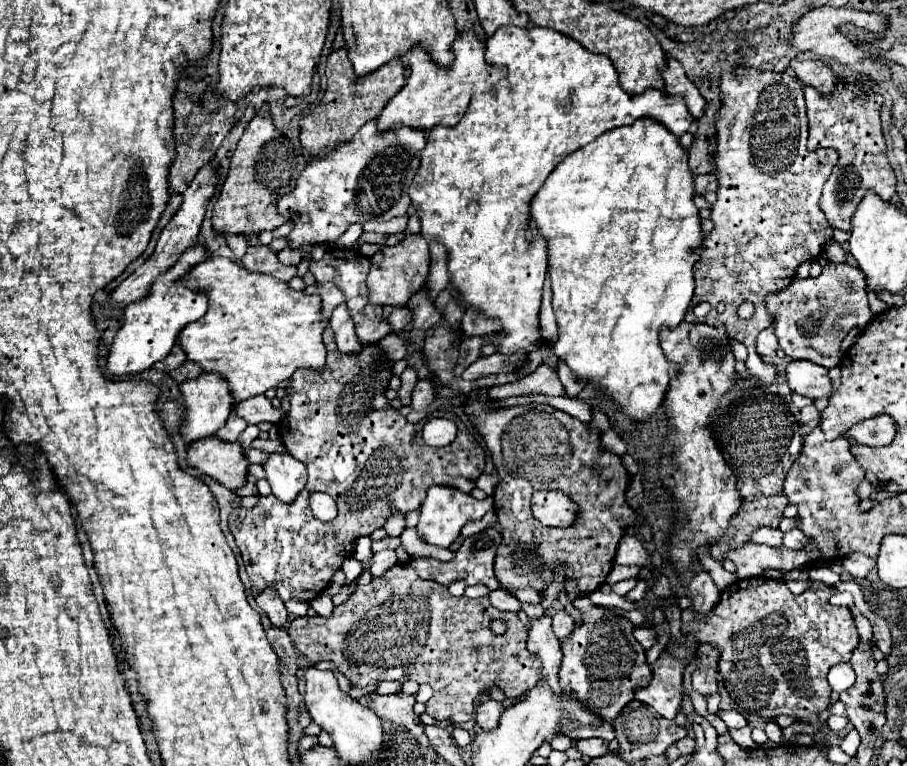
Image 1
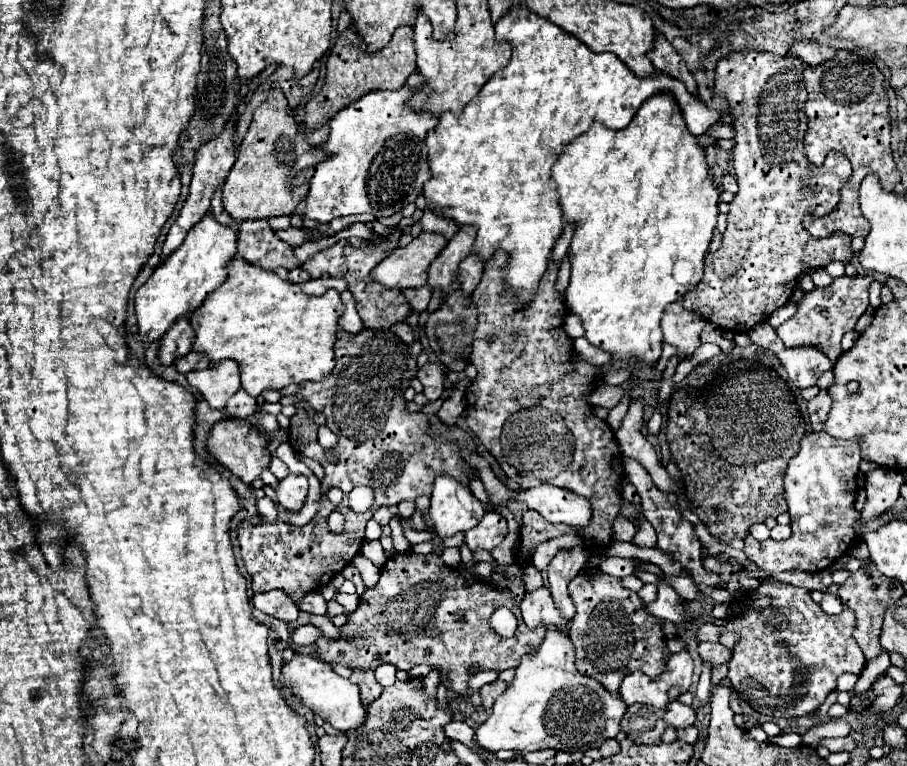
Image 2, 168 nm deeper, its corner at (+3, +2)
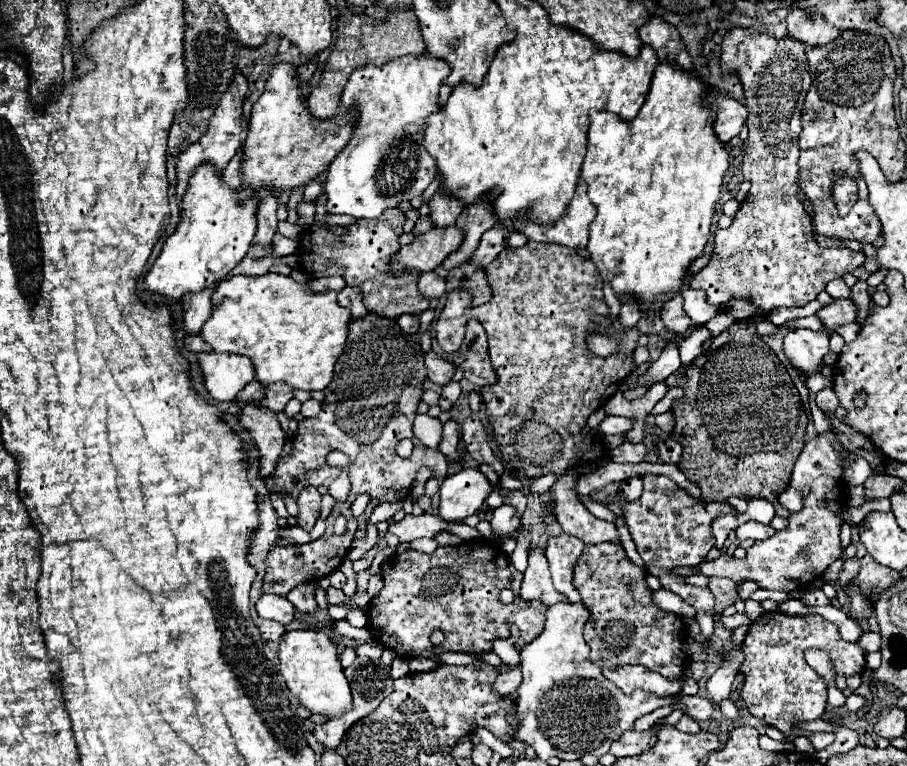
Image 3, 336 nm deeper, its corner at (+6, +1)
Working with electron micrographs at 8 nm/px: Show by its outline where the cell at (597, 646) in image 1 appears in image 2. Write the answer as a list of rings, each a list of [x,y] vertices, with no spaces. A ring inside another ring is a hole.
[[[594,554],[586,570],[592,570],[594,574],[578,574],[570,582],[570,596],[576,604],[576,616],[570,620],[568,634],[576,646],[576,668],[578,672],[596,678],[600,684],[604,684],[610,692],[618,692],[618,684],[628,672],[640,670],[640,672],[650,672],[650,676],[660,676],[666,670],[666,660],[670,658],[670,650],[666,648],[666,640],[662,634],[662,620],[646,612],[646,604],[638,598],[636,592],[630,592],[622,586],[620,578],[612,578],[600,570],[600,562],[604,560],[604,554]]]

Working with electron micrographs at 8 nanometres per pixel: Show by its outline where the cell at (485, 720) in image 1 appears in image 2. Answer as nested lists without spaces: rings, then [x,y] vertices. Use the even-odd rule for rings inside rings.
[[[496,680],[496,682],[492,682],[492,684],[482,686],[482,688],[480,688],[482,706],[484,706],[484,708],[490,708],[490,706],[494,704],[494,700],[496,700],[504,690],[506,690],[506,686],[508,686],[508,684],[504,684],[502,680]]]

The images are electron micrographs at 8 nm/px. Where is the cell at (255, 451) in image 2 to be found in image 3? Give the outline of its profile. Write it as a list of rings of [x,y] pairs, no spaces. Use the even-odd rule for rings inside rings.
[[[245,405],[239,415],[241,427],[251,435],[259,451],[259,477],[269,477],[279,461],[285,433],[273,411],[261,405]]]

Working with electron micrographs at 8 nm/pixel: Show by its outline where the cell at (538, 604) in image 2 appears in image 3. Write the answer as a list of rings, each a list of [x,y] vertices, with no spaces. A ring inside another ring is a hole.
[[[533,545],[531,553],[529,553],[529,567],[525,571],[523,585],[521,585],[521,599],[527,603],[541,601],[547,607],[561,603],[561,601],[567,601],[551,585],[551,575],[549,575],[549,565],[547,565],[545,553],[537,545]]]

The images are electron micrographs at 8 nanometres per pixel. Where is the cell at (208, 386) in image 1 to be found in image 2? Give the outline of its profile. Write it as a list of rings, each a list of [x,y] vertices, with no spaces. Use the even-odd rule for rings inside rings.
[[[220,360],[200,372],[188,372],[186,378],[204,396],[210,408],[224,408],[226,400],[240,390],[240,368],[234,360]]]

